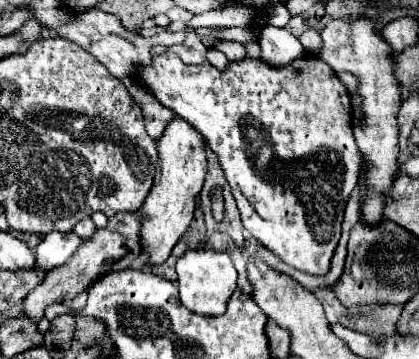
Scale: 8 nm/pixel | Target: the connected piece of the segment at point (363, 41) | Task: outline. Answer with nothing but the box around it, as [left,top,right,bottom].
[315,19,401,225]

